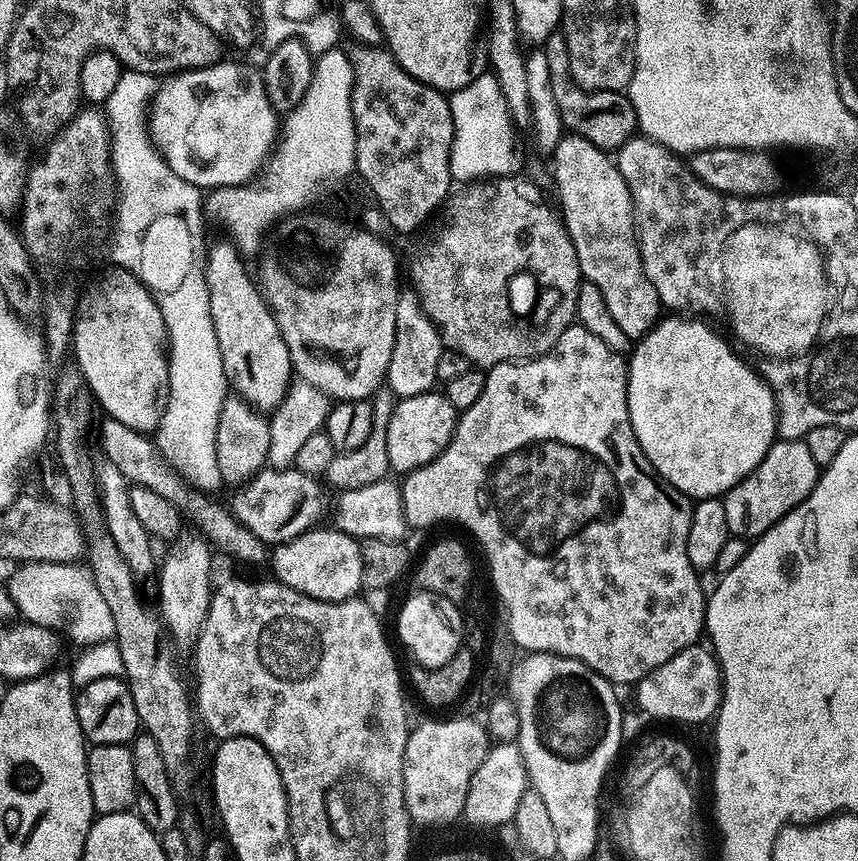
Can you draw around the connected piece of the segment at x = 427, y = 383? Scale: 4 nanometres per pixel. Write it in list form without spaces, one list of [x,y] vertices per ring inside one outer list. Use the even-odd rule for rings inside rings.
[[[412,290],[401,291],[396,311],[396,333],[394,334],[394,350],[390,354],[390,366],[386,377],[387,387],[393,397],[403,398],[417,396],[423,392],[433,391],[437,387],[438,362],[444,353],[444,341],[436,324],[424,312],[420,297]]]

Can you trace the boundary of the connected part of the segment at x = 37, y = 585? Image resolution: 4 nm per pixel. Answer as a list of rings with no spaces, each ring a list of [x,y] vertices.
[[[24,562],[6,580],[16,611],[27,623],[56,630],[62,624],[73,642],[79,646],[97,644],[114,637],[114,617],[98,591],[88,566],[69,566],[58,562]]]

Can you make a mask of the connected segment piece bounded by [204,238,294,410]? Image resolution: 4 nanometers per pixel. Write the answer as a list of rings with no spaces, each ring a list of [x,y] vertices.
[[[223,239],[218,241],[213,248],[211,245],[207,249],[204,273],[206,286],[210,290],[210,318],[214,318],[214,334],[218,334],[218,350],[222,350],[224,373],[235,395],[243,397],[248,404],[257,409],[275,410],[288,393],[289,384],[294,380],[290,350],[286,350],[286,342],[282,342],[282,334],[274,322],[272,309],[260,295],[253,273],[244,265],[245,257],[231,239]]]

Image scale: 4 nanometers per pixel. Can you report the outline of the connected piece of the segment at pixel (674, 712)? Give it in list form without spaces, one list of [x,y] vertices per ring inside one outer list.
[[[703,643],[691,644],[686,650],[674,654],[670,662],[662,662],[658,670],[646,674],[640,683],[635,685],[636,700],[640,708],[648,716],[656,720],[673,720],[676,724],[700,724],[703,720],[711,721],[720,710],[720,698],[722,695],[722,681],[720,678],[720,664],[715,655]]]

